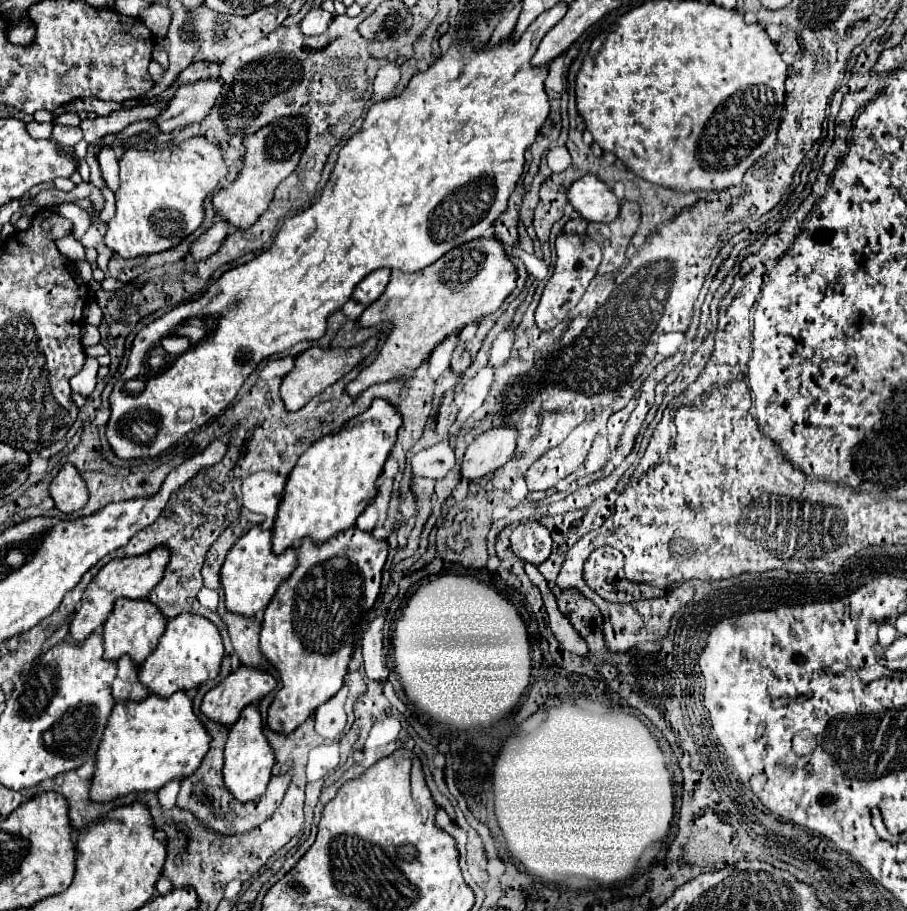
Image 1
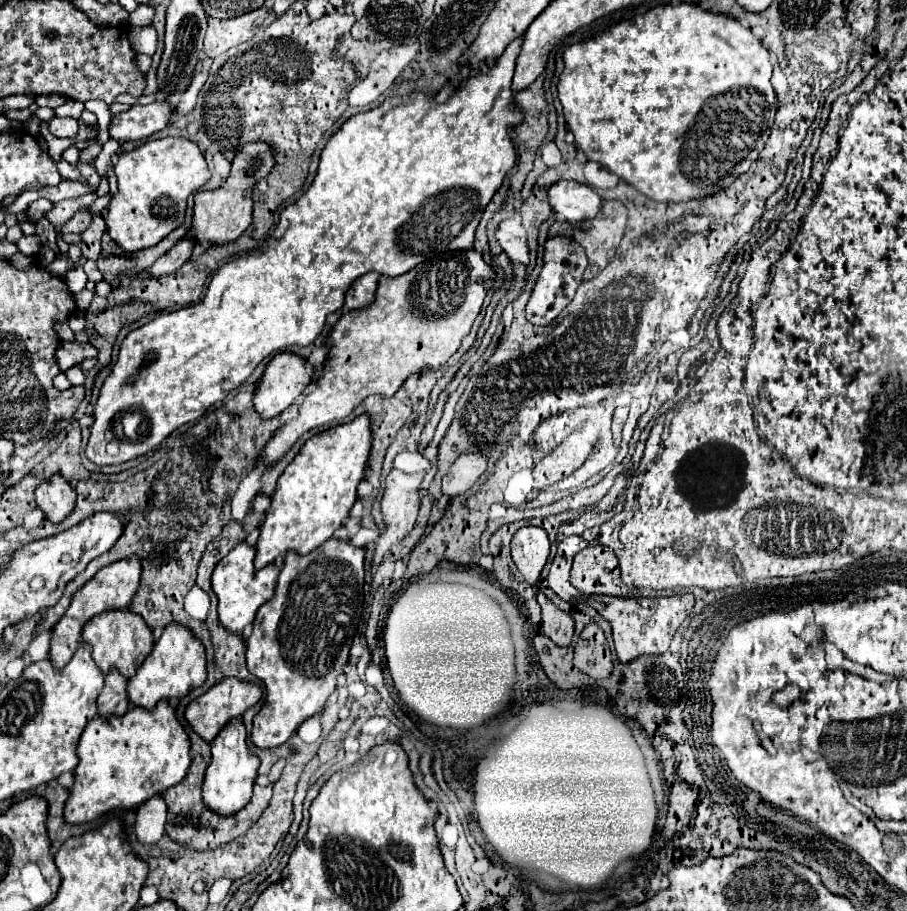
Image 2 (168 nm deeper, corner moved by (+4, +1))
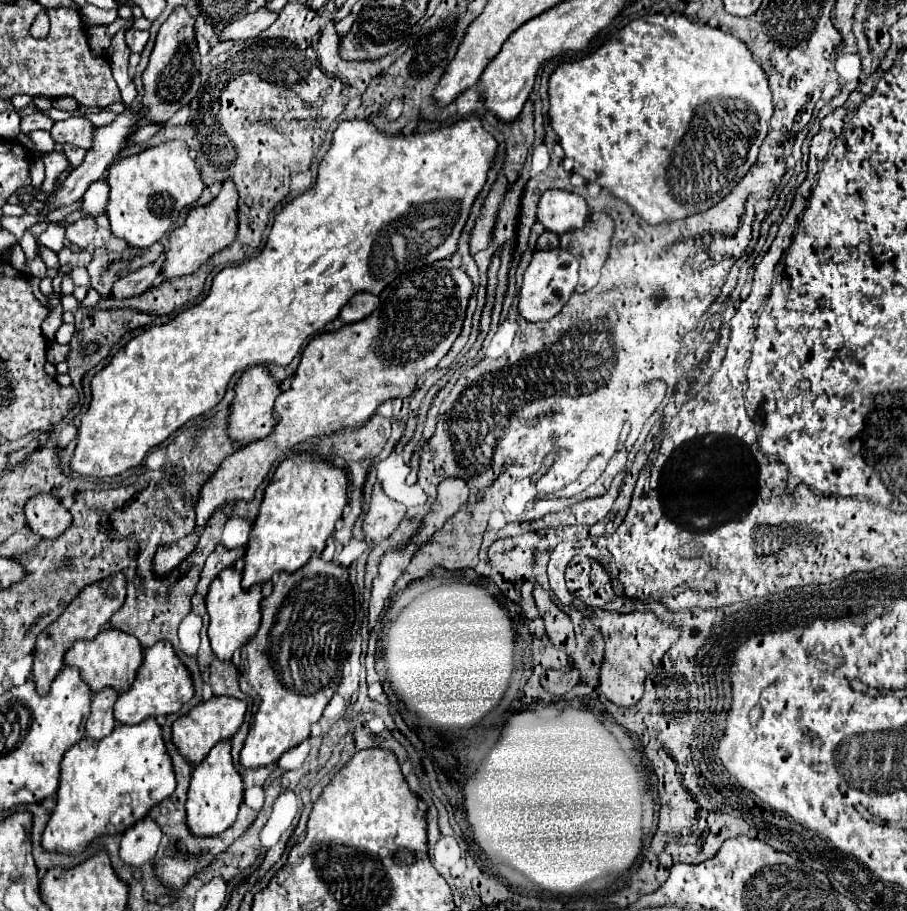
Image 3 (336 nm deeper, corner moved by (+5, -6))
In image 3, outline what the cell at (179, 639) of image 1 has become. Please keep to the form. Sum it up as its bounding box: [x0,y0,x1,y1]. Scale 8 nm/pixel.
[115,641,195,725]

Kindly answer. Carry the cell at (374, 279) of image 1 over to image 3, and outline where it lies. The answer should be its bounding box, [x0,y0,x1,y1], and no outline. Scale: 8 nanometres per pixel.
[339,293,379,323]

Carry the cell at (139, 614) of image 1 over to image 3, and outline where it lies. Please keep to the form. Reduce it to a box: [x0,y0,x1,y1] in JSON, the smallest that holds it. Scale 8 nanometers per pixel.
[65,627,143,693]

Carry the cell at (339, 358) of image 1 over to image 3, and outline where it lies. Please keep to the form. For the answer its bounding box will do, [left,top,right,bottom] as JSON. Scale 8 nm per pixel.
[229,365,281,445]

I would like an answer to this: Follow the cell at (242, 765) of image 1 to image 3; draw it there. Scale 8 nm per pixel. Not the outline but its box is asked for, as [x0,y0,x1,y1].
[187,741,243,835]

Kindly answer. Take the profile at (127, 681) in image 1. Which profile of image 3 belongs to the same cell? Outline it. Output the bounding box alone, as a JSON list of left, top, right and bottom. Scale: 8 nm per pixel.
[87,687,119,739]

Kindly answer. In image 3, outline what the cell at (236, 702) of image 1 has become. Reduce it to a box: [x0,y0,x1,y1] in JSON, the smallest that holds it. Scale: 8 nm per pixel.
[173,695,247,765]

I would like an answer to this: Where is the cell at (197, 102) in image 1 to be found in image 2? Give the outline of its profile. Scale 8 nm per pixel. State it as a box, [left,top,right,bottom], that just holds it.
[108,102,172,142]

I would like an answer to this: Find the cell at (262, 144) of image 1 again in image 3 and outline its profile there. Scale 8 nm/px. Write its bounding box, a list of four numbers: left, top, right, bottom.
[163,179,239,279]

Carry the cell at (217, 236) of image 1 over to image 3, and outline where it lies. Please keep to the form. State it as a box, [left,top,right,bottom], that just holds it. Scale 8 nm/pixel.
[113,263,161,297]

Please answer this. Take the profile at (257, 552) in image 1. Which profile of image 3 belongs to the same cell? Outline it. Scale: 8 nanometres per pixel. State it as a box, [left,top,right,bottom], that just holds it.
[207,567,261,659]

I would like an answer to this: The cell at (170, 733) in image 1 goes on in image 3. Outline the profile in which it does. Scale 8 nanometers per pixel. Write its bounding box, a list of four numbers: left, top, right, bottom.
[43,717,177,853]

